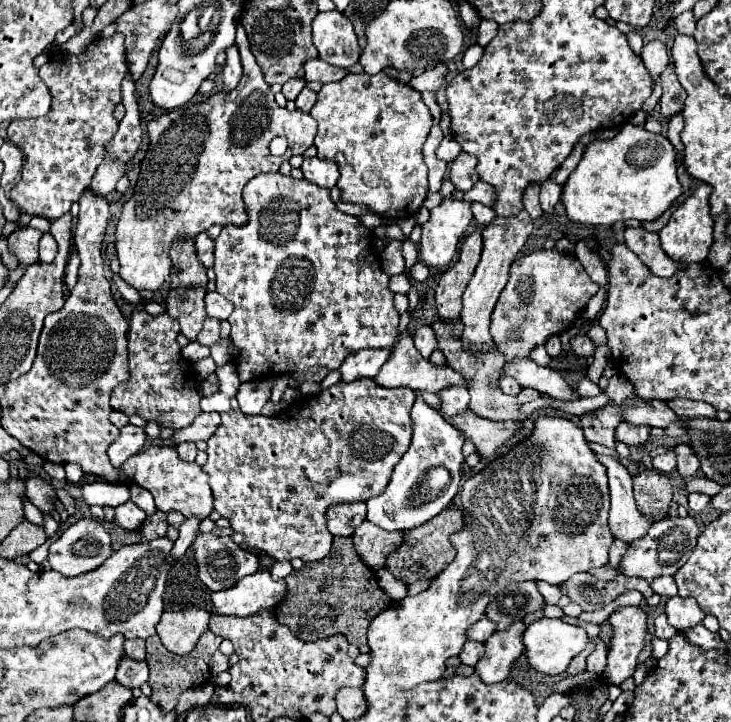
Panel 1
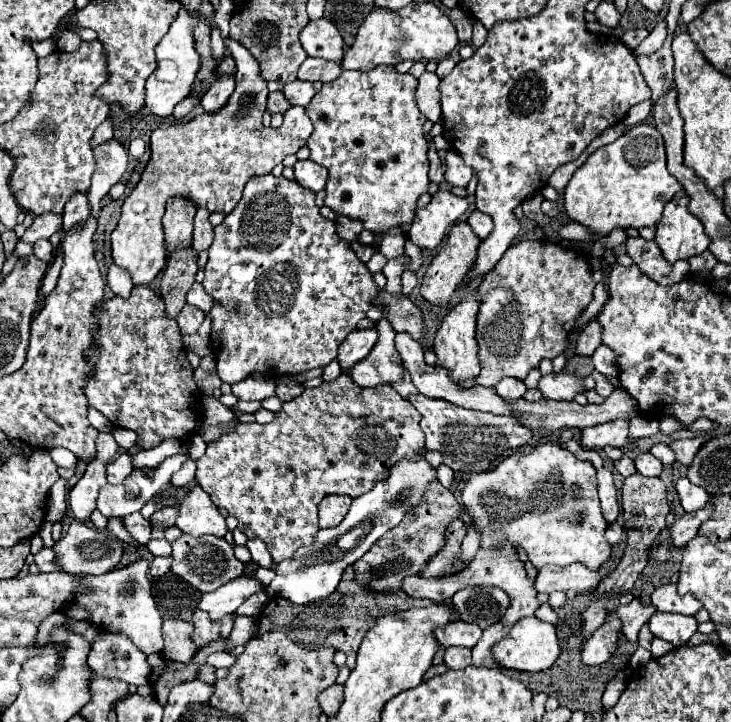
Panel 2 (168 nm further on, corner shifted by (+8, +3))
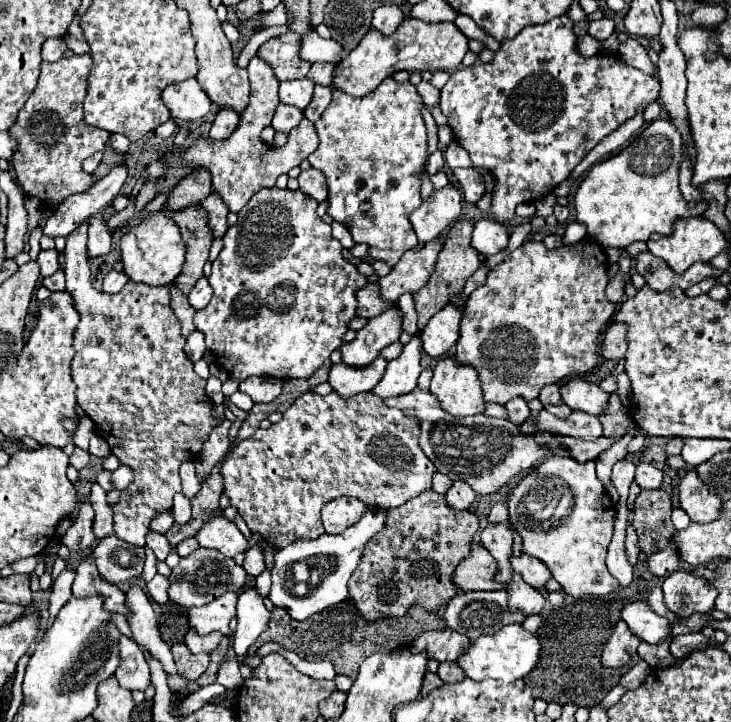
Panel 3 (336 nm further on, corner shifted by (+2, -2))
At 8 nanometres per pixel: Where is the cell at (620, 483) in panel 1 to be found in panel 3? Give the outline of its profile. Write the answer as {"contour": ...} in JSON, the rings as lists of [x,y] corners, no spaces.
{"contour":[[[412,390],[402,398],[388,398],[388,406],[400,408],[408,416],[420,418],[422,434],[420,446],[424,454],[434,462],[436,470],[446,474],[450,480],[466,482],[478,494],[492,494],[502,488],[514,474],[540,464],[546,456],[554,454],[548,444],[538,444],[536,434],[522,434],[520,426],[510,420],[488,418],[484,414],[456,418],[448,414],[434,394],[426,390]]]}

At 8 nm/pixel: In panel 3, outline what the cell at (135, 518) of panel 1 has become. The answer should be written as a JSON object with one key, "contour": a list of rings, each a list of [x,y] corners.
{"contour":[[[152,530],[146,536],[146,546],[152,548],[152,552],[156,554],[158,560],[164,560],[170,554],[170,550],[172,550],[170,544],[168,544],[168,540],[166,540],[166,536],[158,534],[158,532],[152,532]]]}

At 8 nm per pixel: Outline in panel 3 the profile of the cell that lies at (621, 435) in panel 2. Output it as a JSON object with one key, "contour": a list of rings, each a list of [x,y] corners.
{"contour":[[[560,436],[560,442],[564,448],[570,450],[570,456],[576,458],[578,462],[588,462],[588,460],[596,460],[600,456],[600,452],[608,450],[614,442],[614,438],[608,438],[608,436],[600,436],[592,442],[588,440],[576,440],[576,438],[570,438],[570,436]]]}

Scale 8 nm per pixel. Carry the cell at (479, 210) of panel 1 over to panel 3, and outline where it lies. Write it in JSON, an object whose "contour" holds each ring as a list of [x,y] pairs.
{"contour":[[[482,218],[474,224],[472,244],[482,256],[492,256],[506,248],[508,244],[508,228],[492,218]]]}

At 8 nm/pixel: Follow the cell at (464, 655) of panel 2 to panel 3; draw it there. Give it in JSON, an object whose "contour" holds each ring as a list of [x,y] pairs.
{"contour":[[[442,662],[438,668],[438,676],[446,682],[446,684],[454,684],[458,680],[464,678],[462,668],[458,666],[458,662]]]}

